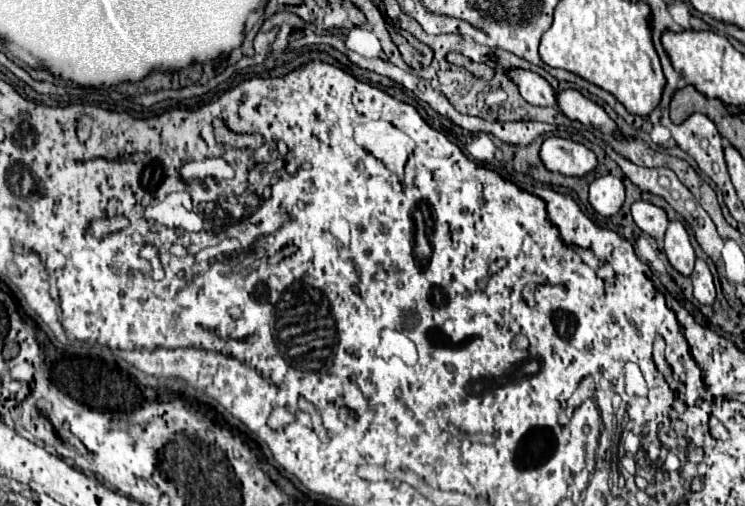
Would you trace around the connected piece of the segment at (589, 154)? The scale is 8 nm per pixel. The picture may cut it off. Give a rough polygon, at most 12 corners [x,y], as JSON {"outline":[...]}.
{"outline":[[558,136],[544,140],[548,170],[584,176],[598,164],[590,148]]}

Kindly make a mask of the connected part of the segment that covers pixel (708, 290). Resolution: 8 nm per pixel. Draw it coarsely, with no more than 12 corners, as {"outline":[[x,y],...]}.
{"outline":[[696,260],[692,272],[694,296],[712,304],[716,288],[704,260]]}

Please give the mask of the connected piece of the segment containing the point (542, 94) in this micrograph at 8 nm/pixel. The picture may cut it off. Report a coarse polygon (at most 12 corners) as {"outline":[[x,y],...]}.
{"outline":[[504,68],[522,98],[556,106],[552,86],[532,70]]}

